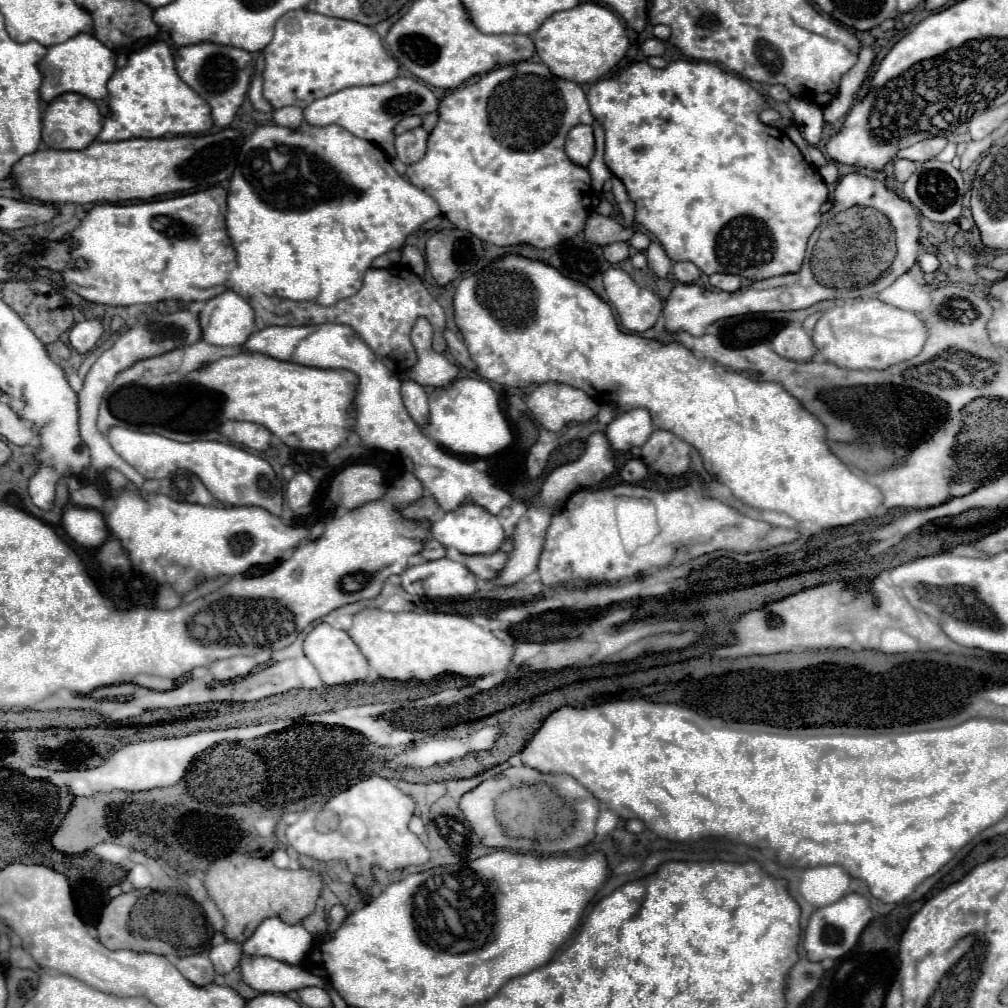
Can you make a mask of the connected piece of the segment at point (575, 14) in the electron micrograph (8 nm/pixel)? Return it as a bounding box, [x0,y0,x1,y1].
[534,2,628,84]

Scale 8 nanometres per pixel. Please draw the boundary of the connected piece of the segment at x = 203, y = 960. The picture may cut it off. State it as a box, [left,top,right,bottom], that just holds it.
[176,954,216,986]

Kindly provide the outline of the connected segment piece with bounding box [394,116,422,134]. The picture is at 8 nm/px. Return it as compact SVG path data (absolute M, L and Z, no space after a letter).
M408 116L408 118L400 120L400 124L394 128L394 132L400 134L400 132L412 130L412 128L416 128L416 126L420 126L420 124L422 124L422 118L420 118L420 116Z

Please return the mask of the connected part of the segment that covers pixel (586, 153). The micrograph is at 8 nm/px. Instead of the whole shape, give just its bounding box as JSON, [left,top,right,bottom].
[566,126,594,166]

